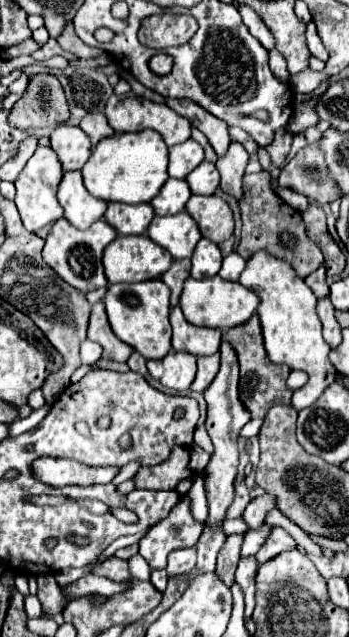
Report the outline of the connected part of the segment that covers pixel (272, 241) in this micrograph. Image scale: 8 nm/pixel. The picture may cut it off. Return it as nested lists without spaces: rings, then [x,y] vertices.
[[[265,171],[243,177],[243,197],[239,201],[243,231],[241,231],[241,243],[237,247],[237,253],[243,259],[249,259],[259,249],[265,249],[273,257],[289,261],[293,265],[293,269],[297,271],[297,275],[301,279],[305,279],[307,275],[311,275],[313,271],[317,271],[321,267],[321,263],[323,263],[321,249],[307,237],[301,213],[275,195],[269,179],[271,179],[271,175]]]

